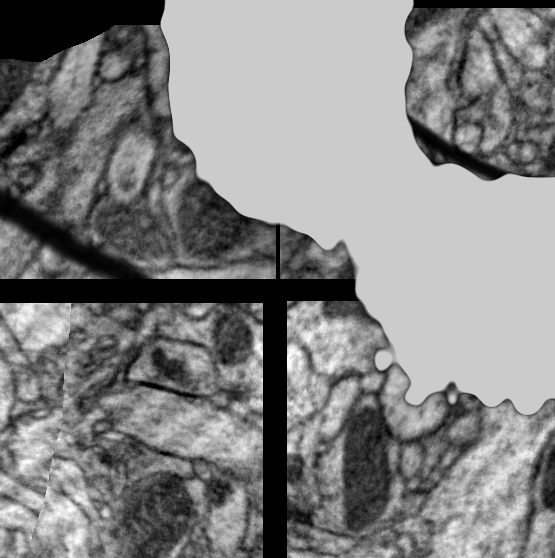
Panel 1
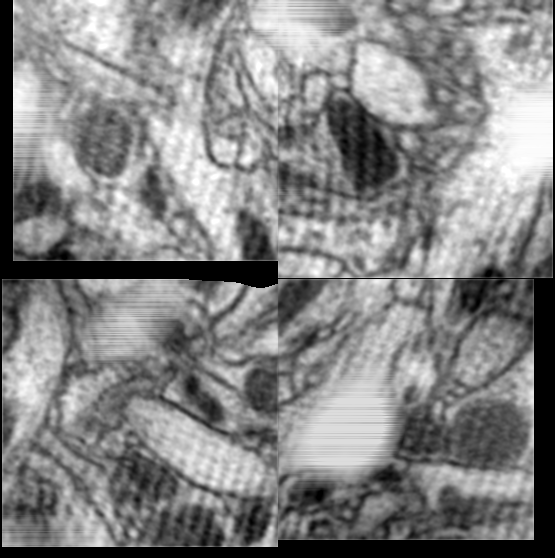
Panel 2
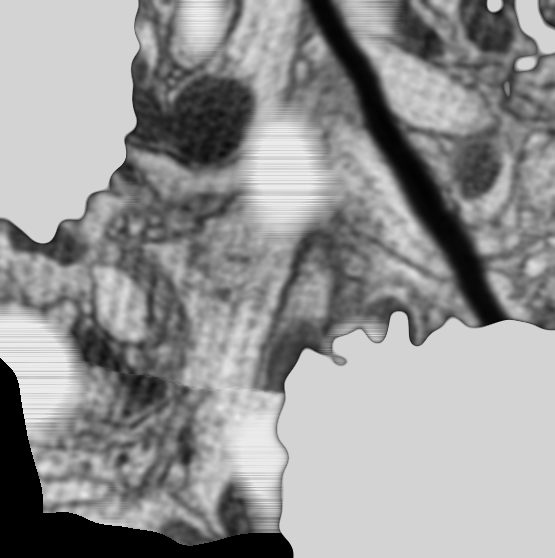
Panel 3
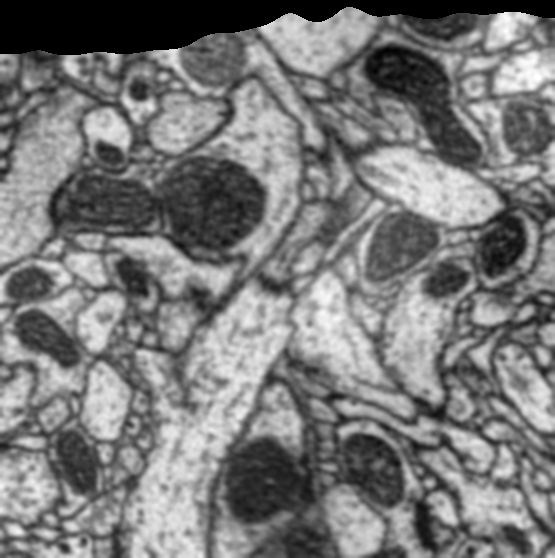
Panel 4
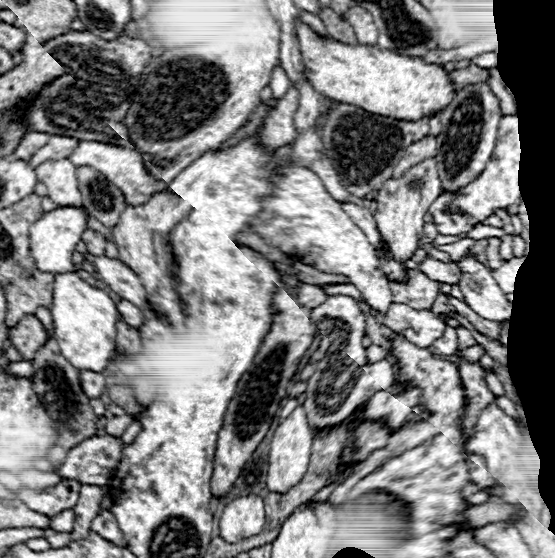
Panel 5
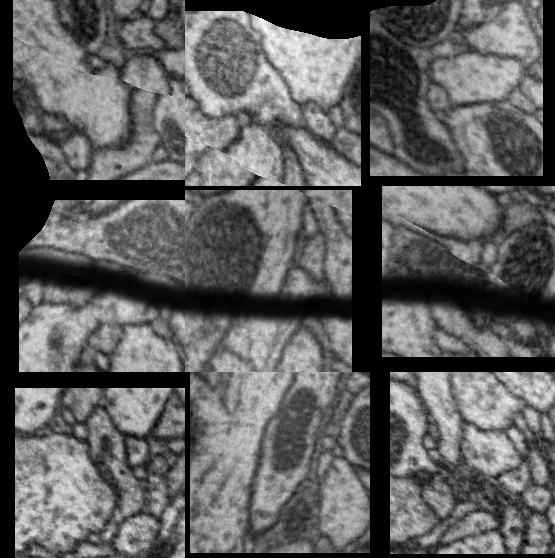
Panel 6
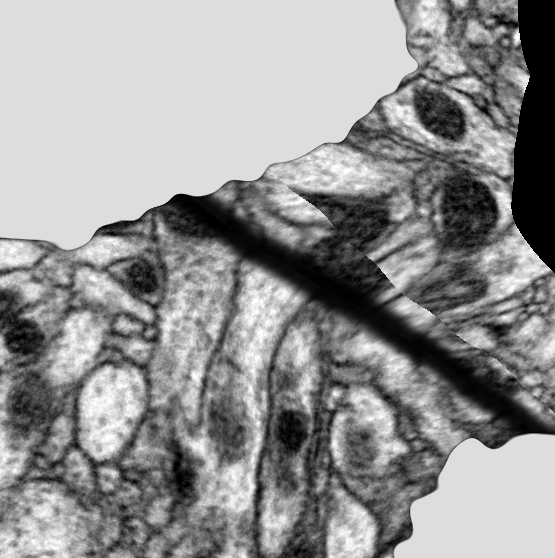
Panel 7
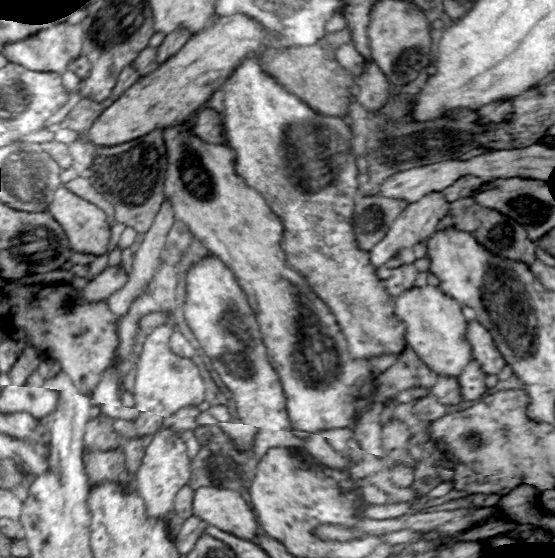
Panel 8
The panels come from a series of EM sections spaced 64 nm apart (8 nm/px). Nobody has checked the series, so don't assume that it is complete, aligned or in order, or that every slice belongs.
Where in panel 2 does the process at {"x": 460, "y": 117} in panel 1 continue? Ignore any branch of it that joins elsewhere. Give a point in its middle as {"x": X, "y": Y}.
{"x": 233, "y": 127}

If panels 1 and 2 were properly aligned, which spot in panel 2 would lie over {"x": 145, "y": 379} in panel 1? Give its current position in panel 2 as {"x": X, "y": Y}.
{"x": 178, "y": 402}

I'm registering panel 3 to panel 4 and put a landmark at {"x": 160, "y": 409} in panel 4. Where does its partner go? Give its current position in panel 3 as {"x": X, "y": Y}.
{"x": 186, "y": 303}

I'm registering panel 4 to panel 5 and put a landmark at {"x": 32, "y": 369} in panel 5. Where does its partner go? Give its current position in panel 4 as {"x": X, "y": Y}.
{"x": 55, "y": 441}

